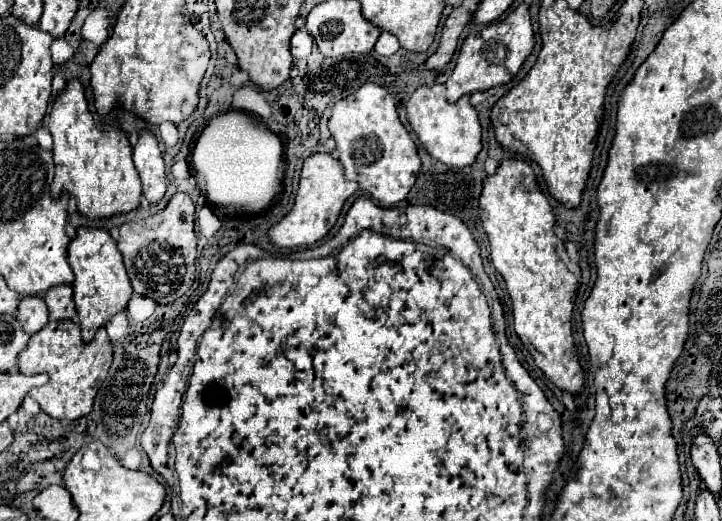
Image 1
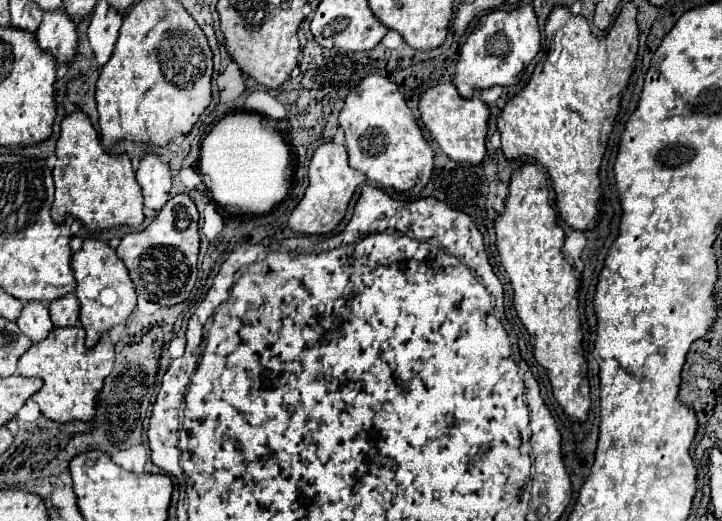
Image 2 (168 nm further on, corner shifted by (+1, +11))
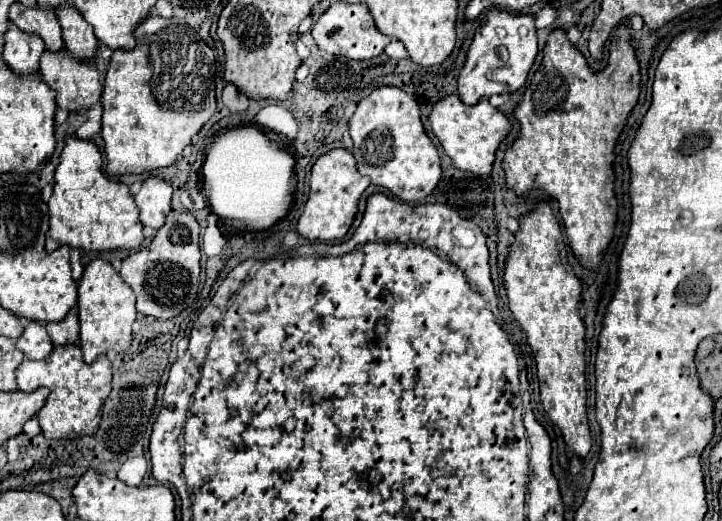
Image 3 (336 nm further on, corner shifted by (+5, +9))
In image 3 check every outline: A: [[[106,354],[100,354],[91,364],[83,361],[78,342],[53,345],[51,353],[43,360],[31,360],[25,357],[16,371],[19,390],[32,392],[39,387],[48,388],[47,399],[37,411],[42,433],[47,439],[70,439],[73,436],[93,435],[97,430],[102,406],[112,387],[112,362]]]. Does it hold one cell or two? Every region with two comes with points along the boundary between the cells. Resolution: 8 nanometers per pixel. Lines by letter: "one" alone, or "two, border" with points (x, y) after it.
A: one

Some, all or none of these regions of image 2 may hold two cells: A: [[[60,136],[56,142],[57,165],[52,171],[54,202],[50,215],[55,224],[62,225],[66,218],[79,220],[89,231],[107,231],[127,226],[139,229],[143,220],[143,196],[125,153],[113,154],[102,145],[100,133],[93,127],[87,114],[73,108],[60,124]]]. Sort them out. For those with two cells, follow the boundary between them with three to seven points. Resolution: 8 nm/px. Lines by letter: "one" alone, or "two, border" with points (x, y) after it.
A: one

